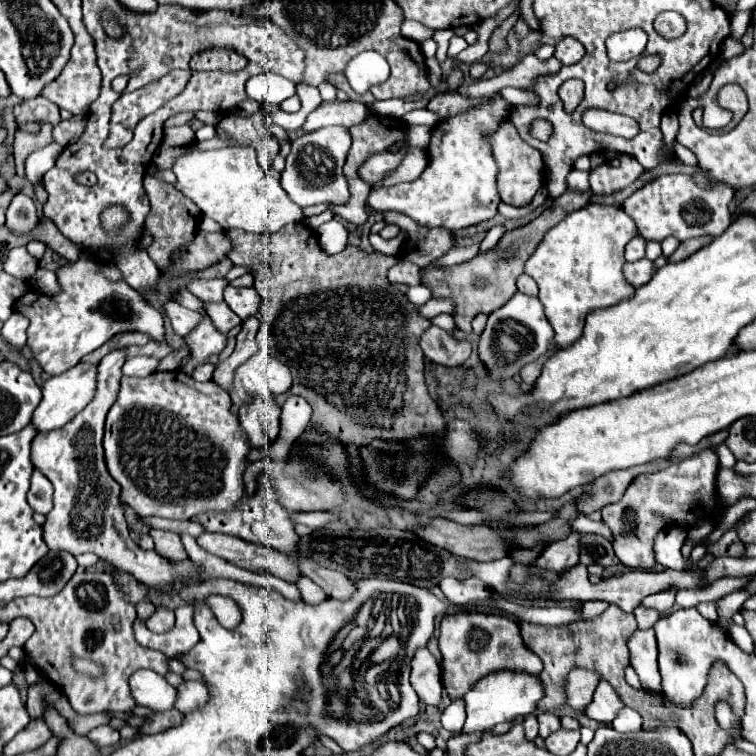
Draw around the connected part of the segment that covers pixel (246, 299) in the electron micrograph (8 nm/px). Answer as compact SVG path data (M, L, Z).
M226 286L224 302L242 320L246 320L248 316L258 316L260 296L258 296L258 292L254 288L234 288L234 286Z

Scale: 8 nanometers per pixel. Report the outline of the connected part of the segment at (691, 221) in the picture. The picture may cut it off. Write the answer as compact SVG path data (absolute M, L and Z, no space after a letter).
M672 174L672 176L658 176L656 180L644 184L640 190L636 190L632 196L628 196L624 200L622 208L626 210L626 214L630 214L634 218L642 238L662 242L666 236L676 236L682 242L682 240L704 236L704 234L720 236L732 222L732 216L730 216L730 210L728 210L732 198L734 198L734 190L726 184L714 184L712 188L702 190L692 182L692 178L688 174Z

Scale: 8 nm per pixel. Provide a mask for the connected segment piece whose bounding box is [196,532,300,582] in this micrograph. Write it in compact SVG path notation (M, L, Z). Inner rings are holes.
M204 532L202 536L196 538L196 542L206 552L220 556L226 562L250 572L272 574L286 582L296 582L296 578L300 576L296 562L292 562L288 556L280 554L278 550L264 548L262 544L250 544L236 536L212 534L212 532Z

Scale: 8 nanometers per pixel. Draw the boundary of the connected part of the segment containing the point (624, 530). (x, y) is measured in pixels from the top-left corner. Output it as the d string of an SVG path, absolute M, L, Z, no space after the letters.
M702 450L666 470L640 474L626 488L620 502L602 508L604 524L614 532L614 552L628 568L648 570L654 566L654 536L668 524L690 528L700 518L710 518L716 504L716 472L718 456L712 450Z

